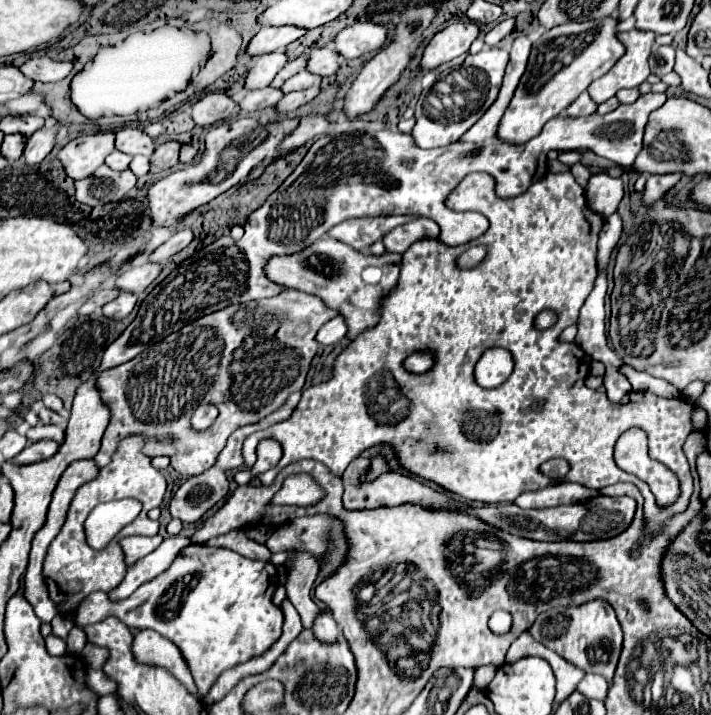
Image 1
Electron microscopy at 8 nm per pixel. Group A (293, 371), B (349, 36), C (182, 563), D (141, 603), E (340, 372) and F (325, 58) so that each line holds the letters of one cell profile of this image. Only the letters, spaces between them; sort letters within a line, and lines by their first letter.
A
B
C D
E
F

